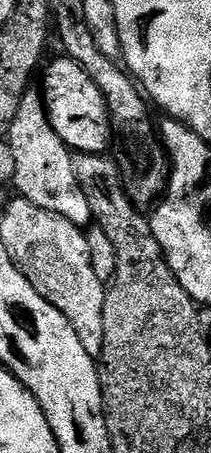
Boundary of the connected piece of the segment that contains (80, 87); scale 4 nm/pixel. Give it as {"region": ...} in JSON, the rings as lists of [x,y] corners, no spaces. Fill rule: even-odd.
{"region":[[[60,55],[57,61],[50,61],[42,69],[42,105],[47,112],[50,127],[54,127],[54,131],[58,131],[58,139],[62,139],[62,143],[66,143],[69,149],[77,154],[107,154],[114,141],[114,130],[102,91],[98,91],[94,79],[86,75],[84,68],[74,63],[67,55]]]}

